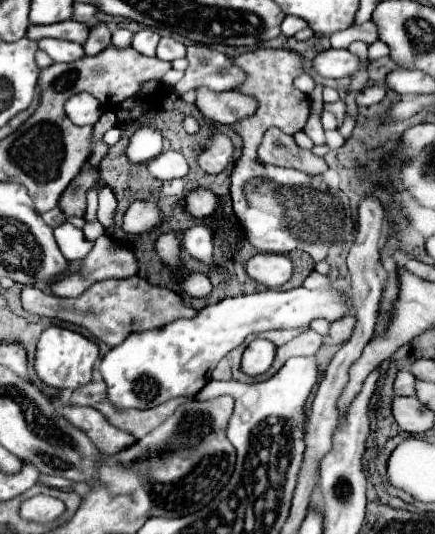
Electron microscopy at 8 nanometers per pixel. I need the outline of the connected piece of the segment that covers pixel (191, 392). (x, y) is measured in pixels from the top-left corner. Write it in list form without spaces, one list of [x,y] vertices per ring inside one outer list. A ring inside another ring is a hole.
[[[304,287],[290,289],[290,291],[262,291],[252,295],[240,295],[240,297],[228,297],[214,305],[208,305],[196,313],[192,319],[176,319],[160,329],[142,331],[130,335],[124,343],[110,349],[102,363],[100,373],[108,387],[108,399],[122,407],[122,409],[150,409],[164,401],[176,399],[176,397],[194,397],[210,379],[212,371],[218,365],[218,361],[238,347],[250,333],[260,333],[268,329],[296,329],[302,325],[308,325],[316,317],[324,317],[328,321],[336,321],[342,315],[348,313],[348,297],[344,297],[338,291],[308,291]]]

